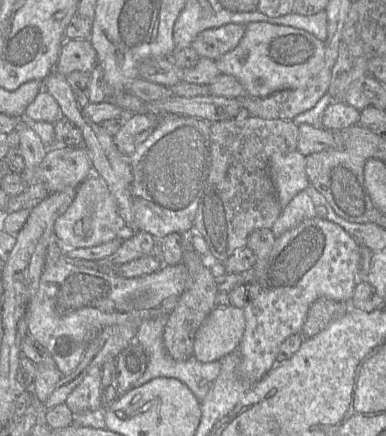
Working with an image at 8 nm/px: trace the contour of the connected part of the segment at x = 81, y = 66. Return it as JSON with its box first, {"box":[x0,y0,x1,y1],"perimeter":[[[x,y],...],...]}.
{"box":[55,39,97,76],"perimeter":[[[89,39],[66,40],[60,51],[55,71],[68,76],[74,71],[91,72],[97,64],[97,53]]]}

